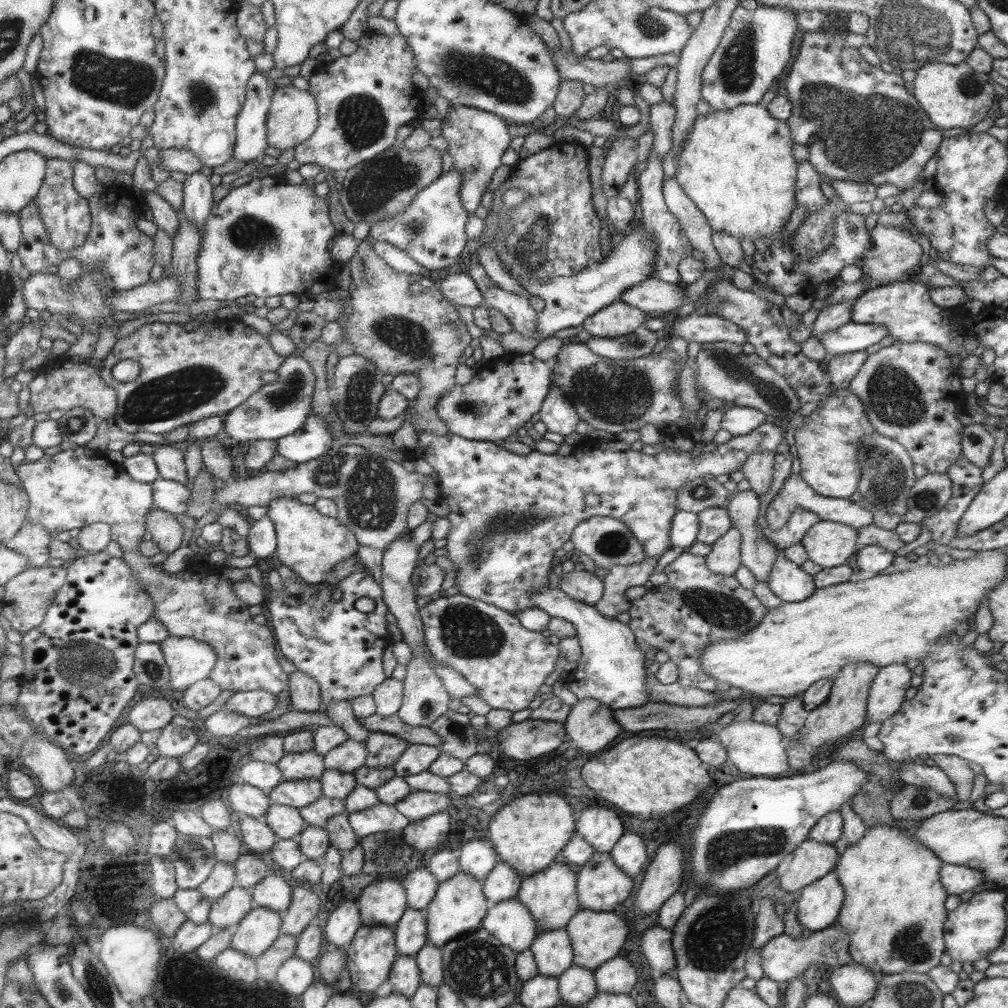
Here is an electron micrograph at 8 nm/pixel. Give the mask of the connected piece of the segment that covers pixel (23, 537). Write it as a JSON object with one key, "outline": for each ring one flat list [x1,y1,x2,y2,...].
{"outline":[[25,522,17,530,15,537,6,541,4,547,25,556,27,558,27,569,39,568,52,562,48,551,51,540,52,537,45,531,43,525]]}

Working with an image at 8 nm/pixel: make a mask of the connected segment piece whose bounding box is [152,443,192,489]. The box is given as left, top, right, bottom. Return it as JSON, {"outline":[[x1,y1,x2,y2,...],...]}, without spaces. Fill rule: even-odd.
{"outline":[[159,444,152,453,154,463,158,470,159,477,165,480,173,480,191,488,192,484,185,473,183,464,183,452,170,446,170,444]]}

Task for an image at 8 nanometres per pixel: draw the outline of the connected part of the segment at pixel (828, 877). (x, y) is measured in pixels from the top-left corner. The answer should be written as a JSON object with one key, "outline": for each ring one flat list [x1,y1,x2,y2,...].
{"outline":[[833,871,828,872,796,895,795,914,803,928,815,932,836,922,843,904,843,890,836,879]]}

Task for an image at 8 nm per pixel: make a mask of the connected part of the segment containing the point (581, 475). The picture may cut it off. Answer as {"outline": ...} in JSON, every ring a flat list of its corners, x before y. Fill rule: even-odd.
{"outline":[[762,422,757,428,754,428,743,436,733,436,730,437,725,443,720,444,714,450,703,449,696,456,691,455,689,451,685,451,683,448,671,449,670,452,662,451,662,447,656,450,653,455,647,455,641,453,641,451,633,451,629,445,623,441,618,441,616,438,614,440,604,439,601,444,591,444,591,450,583,452,578,445,573,447,573,452,567,456,559,456,551,452,539,452,530,451,525,455,515,454,509,450,505,450,499,446,499,443,489,442,485,440,469,440,463,438,462,436,457,436,454,434,447,434,443,436,436,436,427,432,427,430,417,430,418,438,415,446,413,447,413,452,417,458,423,458,425,462,435,470,438,479,438,501,443,501,445,506,449,508,449,514,447,519,449,521,449,530,446,533,444,549,447,551,444,556,447,560,455,566,455,580,454,586,457,586,457,592,463,594,463,596,469,596,471,599,481,600,487,604,493,604,497,608,501,608,505,612,515,613,519,610,525,610,525,608,533,608,533,601,529,599,529,596,533,592,539,592,543,586,548,586,549,570,552,569,551,558,553,558,553,552,557,549,561,549,563,543,570,540,571,532,575,526,577,526,582,520,587,520,590,516,611,516,617,520,621,520,625,526,628,526,629,532,632,532,632,536,641,544,645,556,649,558,659,558,663,552,667,549,673,548,670,544,669,539,669,526,671,526,671,518,675,512,677,512,677,507,675,507,675,492,677,488,681,488,685,482,693,480,693,478,699,478,705,476,705,474,713,474,717,476,718,474,730,474,731,472,738,470,742,466,742,462,753,450,767,450,767,452,775,453,775,448,779,446,779,442,783,437,783,432,781,428,774,422],[585,494,597,494,599,496,599,503,594,506,587,506,583,503,583,496]]}

